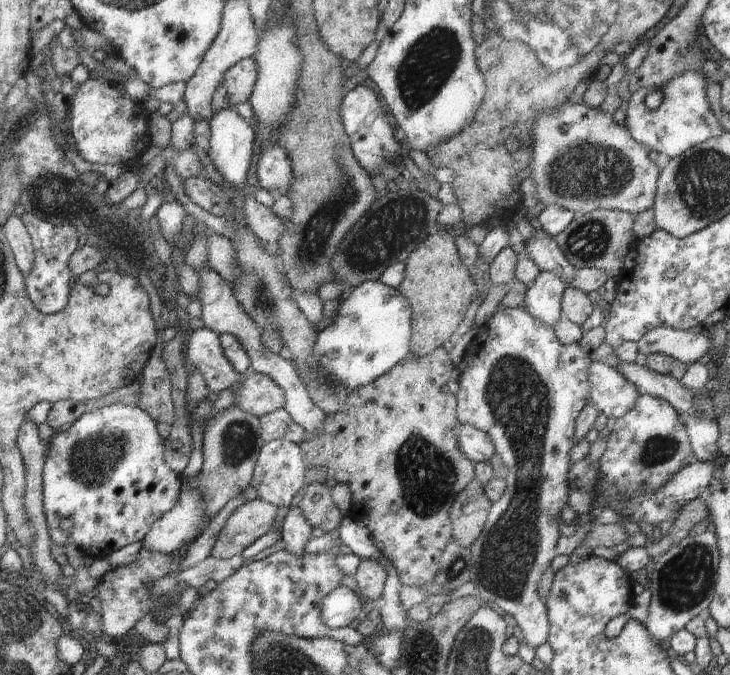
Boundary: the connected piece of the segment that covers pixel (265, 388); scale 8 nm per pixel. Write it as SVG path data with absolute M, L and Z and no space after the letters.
M254 373L242 379L234 390L234 404L241 410L263 417L286 404L285 392L269 375Z

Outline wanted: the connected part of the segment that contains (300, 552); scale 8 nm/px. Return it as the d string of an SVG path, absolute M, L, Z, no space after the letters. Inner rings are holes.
M289 506L281 528L283 530L283 542L286 550L295 556L305 556L305 546L311 538L313 526L309 524L307 516L303 516L299 506Z

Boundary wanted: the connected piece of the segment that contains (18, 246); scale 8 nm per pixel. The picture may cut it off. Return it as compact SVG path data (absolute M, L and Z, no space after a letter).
M11 216L4 224L6 238L13 249L18 267L27 278L35 266L35 248L28 227L20 216Z

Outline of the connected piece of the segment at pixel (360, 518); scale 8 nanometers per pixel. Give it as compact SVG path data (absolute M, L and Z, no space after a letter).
M439 347L433 354L425 355L424 357L419 357L412 353L409 358L395 366L391 372L384 374L383 377L378 378L375 382L363 386L363 388L357 388L355 392L348 394L343 409L337 413L327 415L325 426L321 428L321 432L315 432L315 434L307 432L305 442L299 444L305 452L309 466L321 468L326 473L327 478L333 478L336 482L348 485L352 493L348 516L369 529L377 546L385 553L385 556L388 556L393 561L394 568L404 585L422 586L435 582L437 573L440 572L439 563L441 562L441 557L454 538L453 524L451 522L453 503L456 501L457 496L475 481L475 463L469 460L469 457L465 456L461 452L461 448L459 448L459 426L461 426L461 423L456 415L458 398L455 394L446 390L453 374L453 366L454 364L449 358L449 352L444 347Z

